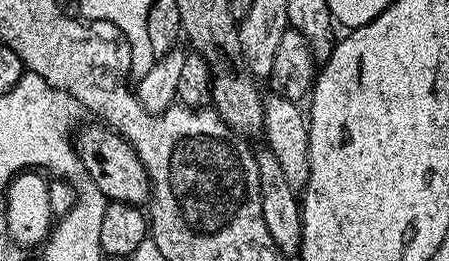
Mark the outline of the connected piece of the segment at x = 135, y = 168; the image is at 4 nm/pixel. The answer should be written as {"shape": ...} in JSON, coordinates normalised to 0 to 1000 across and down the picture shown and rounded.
{"shape":[[[236,479],[194,487],[165,521],[167,575],[185,621],[192,682],[225,724],[225,739],[249,778],[296,778],[318,785],[336,759],[336,697],[318,640],[314,602],[283,552],[283,536]]]}

